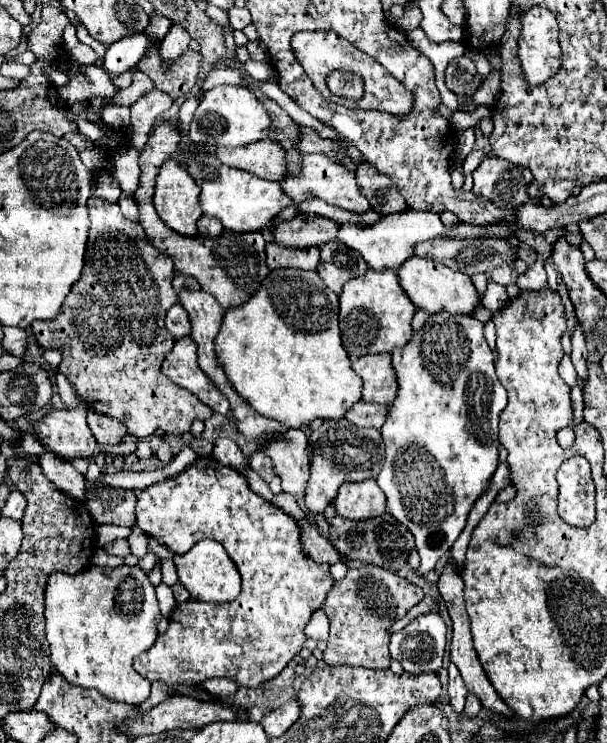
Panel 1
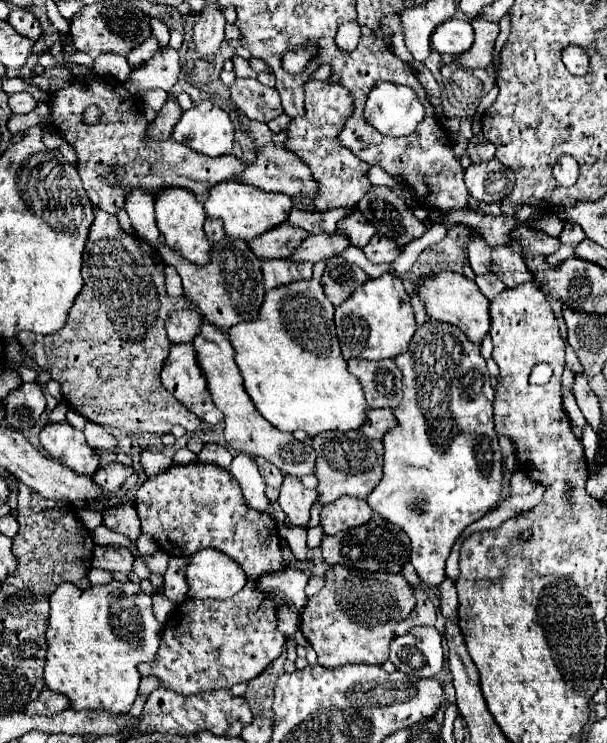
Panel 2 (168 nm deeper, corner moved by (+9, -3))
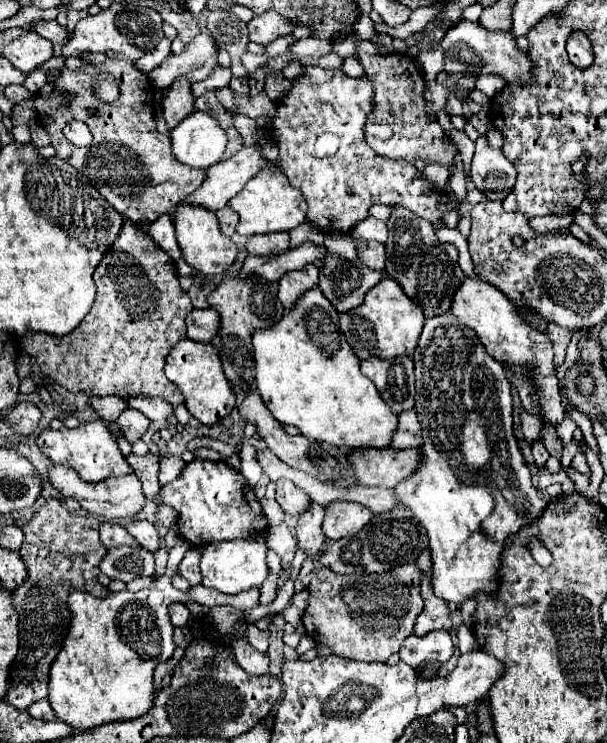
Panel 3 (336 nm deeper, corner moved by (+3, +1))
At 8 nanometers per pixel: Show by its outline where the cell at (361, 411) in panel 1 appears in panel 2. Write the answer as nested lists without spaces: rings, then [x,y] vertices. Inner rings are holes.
[[[368,410],[368,420],[360,426],[360,432],[368,438],[382,440],[382,436],[396,426],[392,410]]]

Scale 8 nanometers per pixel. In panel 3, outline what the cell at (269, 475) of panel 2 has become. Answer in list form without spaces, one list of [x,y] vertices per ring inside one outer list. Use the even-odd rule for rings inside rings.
[[[278,480],[276,482],[276,500],[282,506],[284,514],[290,516],[300,516],[302,512],[306,512],[306,508],[310,508],[312,500],[306,492],[302,492],[300,488],[294,486],[294,482],[290,480]]]

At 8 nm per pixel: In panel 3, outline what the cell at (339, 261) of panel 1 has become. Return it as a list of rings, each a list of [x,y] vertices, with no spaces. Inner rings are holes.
[[[324,252],[322,258],[322,270],[320,270],[320,290],[322,294],[328,298],[328,302],[342,314],[342,312],[350,312],[354,308],[358,308],[366,296],[366,292],[370,288],[374,288],[380,280],[382,280],[382,272],[380,270],[372,270],[372,268],[366,268],[360,260],[346,260],[338,254],[332,254],[332,252]]]

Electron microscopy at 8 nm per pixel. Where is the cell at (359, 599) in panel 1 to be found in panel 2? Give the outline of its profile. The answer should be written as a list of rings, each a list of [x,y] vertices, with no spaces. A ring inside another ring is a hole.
[[[332,566],[326,572],[326,586],[308,600],[300,614],[300,630],[318,654],[318,664],[338,668],[342,664],[376,664],[388,660],[388,646],[394,628],[404,620],[414,604],[414,588],[402,574],[360,572],[354,568]]]

